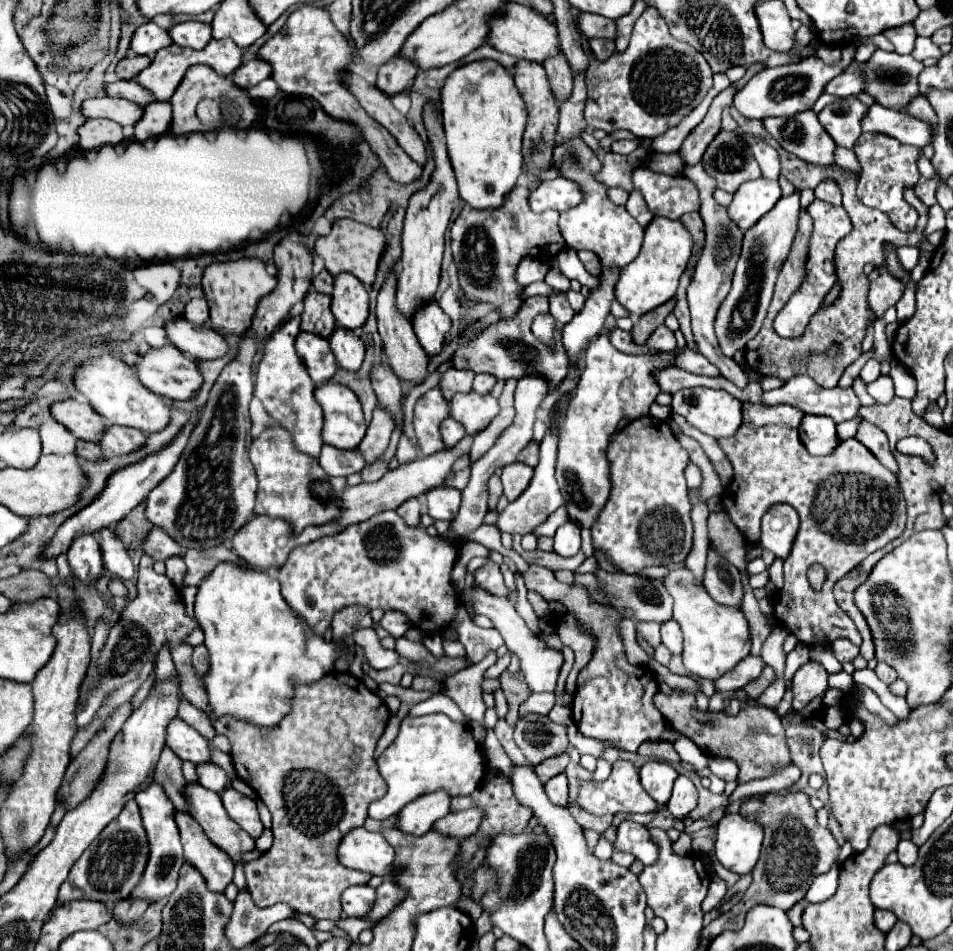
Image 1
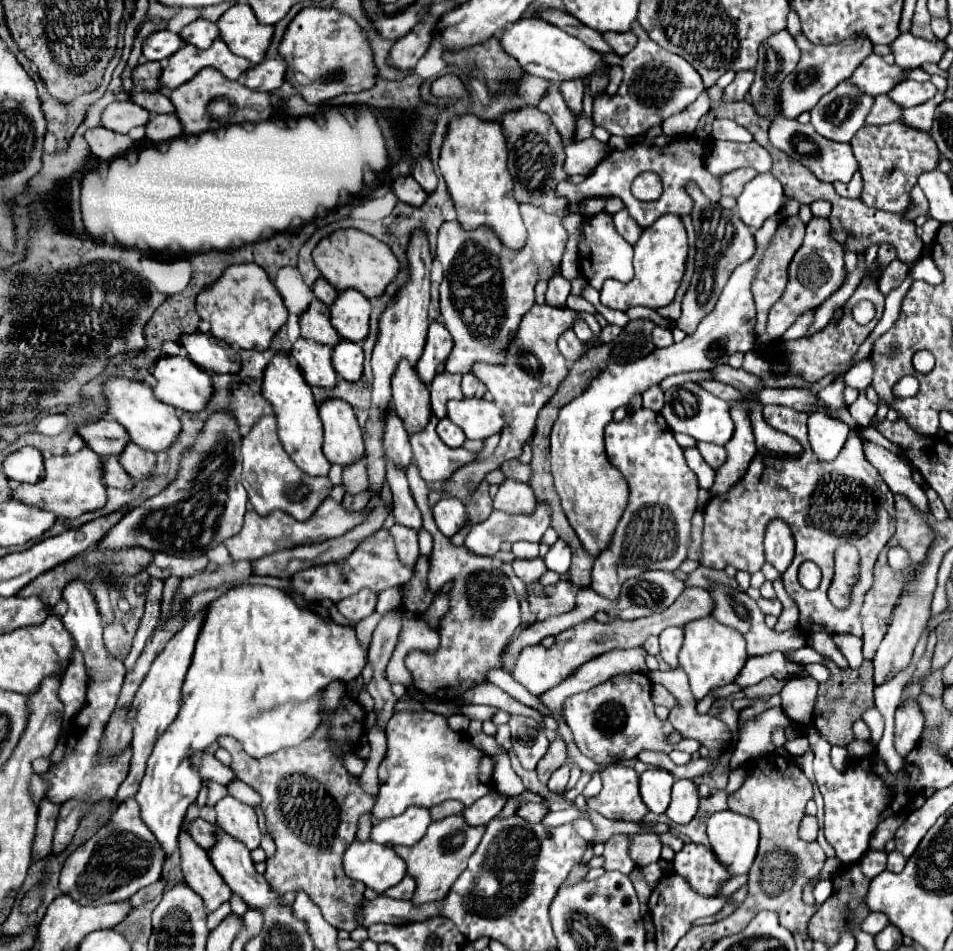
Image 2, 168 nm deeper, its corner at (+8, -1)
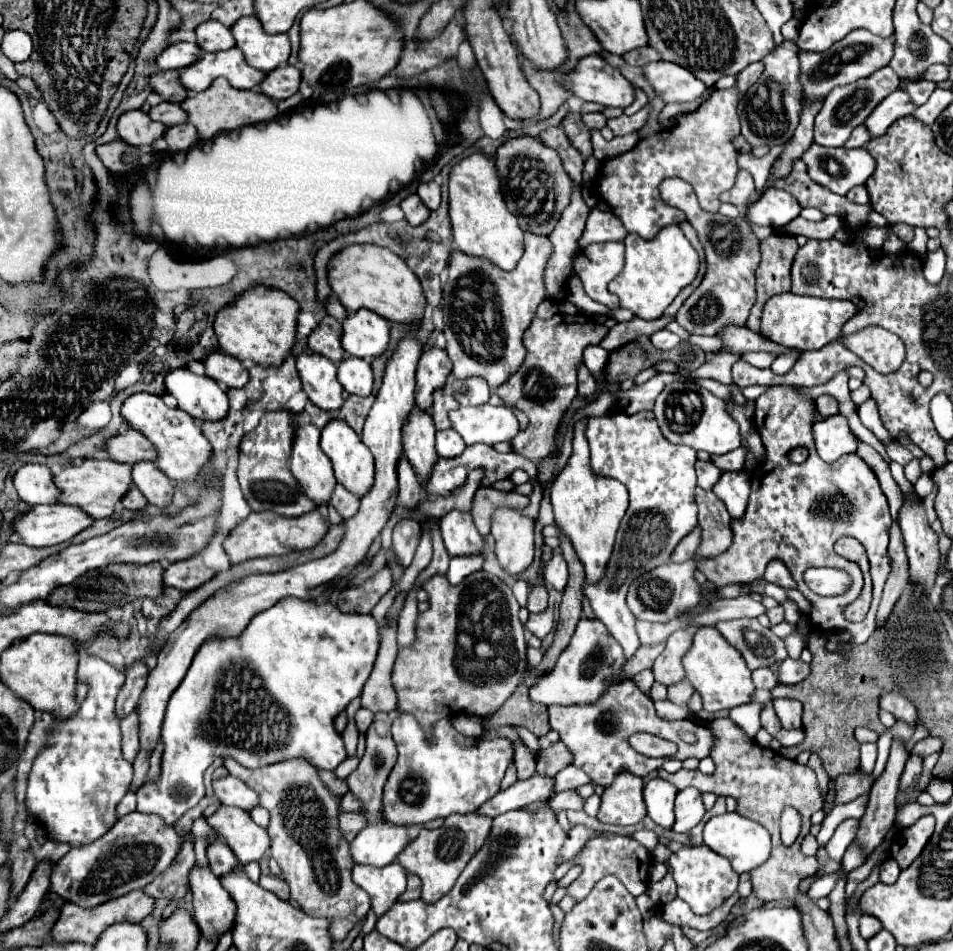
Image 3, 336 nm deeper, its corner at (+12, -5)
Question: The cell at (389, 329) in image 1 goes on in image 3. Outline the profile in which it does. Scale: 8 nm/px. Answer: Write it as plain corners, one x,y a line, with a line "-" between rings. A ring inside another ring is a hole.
414,408
408,418
408,426
404,426
404,456
412,464
416,476
424,482
430,480
432,468
438,460
434,450
434,434
436,428
430,414

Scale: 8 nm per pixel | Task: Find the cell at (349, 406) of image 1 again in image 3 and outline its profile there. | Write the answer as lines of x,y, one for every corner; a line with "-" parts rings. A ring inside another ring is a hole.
330,420
328,426
322,430
322,438
320,438
320,446
324,450
324,454
332,460
334,466
334,474
336,480
350,490
352,494
356,494
358,498
362,498
374,484
374,456
370,454
370,450
364,446
364,442
360,440
360,436
348,428
346,422
340,420

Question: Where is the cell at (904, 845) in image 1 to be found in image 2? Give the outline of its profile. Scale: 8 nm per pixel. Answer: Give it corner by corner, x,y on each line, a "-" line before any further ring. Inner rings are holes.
892,850
888,854
888,870
890,872
902,872
904,866
906,866
906,858
898,850

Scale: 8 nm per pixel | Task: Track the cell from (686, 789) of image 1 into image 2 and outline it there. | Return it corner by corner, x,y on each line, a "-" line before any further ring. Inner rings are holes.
676,780
666,816
676,824
688,824
698,810
698,788
692,780

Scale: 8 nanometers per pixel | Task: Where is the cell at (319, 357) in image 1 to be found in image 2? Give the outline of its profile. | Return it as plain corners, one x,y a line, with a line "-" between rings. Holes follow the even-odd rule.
298,338
290,350
290,356
302,370
304,380
310,386
322,386
322,388
332,388
338,382
330,362
330,354
332,348
320,346
318,342
308,342
304,338

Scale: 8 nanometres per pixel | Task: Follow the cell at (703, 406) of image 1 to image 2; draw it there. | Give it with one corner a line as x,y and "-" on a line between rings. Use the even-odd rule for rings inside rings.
686,382
680,386
674,386
666,392
666,404
660,412
668,426
674,432
684,432
696,440
702,442
712,442
712,444
720,444
724,446
734,432
734,424
730,420
730,412
728,412
728,404
716,396
712,396
710,392
702,390
698,384
694,382

